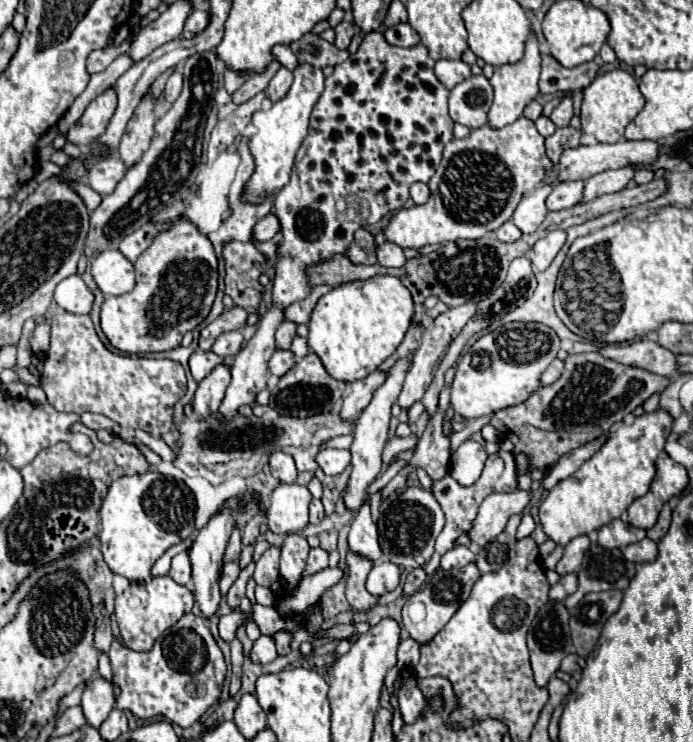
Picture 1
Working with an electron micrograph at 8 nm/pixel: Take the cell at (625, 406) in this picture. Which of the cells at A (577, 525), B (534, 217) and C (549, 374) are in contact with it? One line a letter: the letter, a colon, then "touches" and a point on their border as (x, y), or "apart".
A: touches (616, 424)
B: apart
C: touches (557, 378)

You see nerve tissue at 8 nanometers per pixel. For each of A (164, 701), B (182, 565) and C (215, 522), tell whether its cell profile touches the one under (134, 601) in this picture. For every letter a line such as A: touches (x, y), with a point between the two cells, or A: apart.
A: touches (159, 636)
B: touches (176, 581)
C: touches (193, 595)

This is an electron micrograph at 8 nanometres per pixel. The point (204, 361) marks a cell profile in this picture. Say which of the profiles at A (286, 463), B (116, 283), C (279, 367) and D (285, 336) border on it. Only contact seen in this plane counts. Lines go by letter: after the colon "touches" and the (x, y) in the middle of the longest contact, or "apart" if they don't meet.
A: apart
B: apart
C: apart
D: apart

